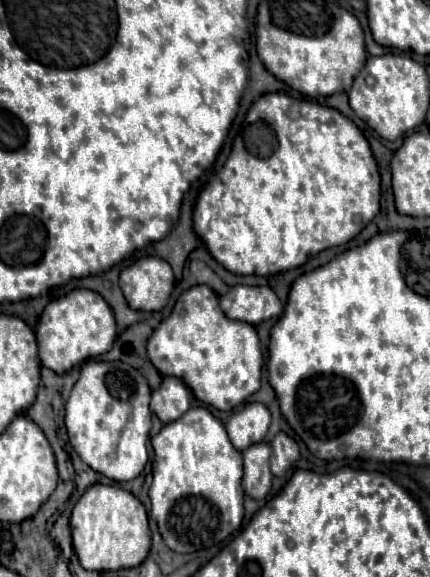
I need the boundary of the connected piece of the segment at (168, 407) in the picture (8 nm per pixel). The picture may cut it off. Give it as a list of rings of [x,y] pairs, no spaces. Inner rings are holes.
[[[173,376],[163,378],[161,386],[153,390],[151,410],[163,424],[169,424],[181,418],[191,408],[191,390]]]

